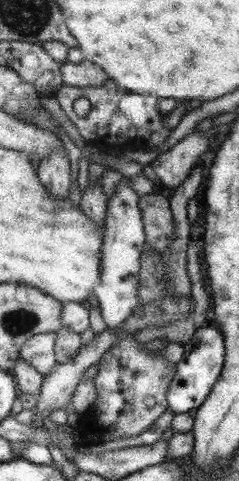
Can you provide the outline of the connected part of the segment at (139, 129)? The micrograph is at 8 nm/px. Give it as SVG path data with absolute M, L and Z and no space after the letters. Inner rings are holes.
M106 79L101 85L95 87L75 87L63 84L54 98L58 101L60 110L64 110L70 122L78 129L86 144L102 148L107 152L123 152L127 149L154 150L156 146L166 142L171 131L163 125L163 117L166 114L158 111L158 99L154 95L131 94L110 79ZM78 98L85 98L90 104L90 110L82 117L72 111L72 104Z

